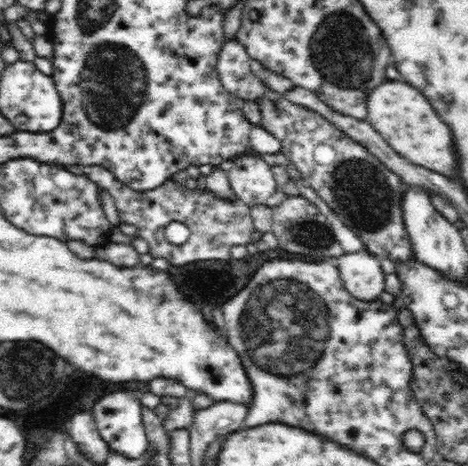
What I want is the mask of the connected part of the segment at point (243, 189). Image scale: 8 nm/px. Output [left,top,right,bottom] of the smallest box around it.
[227,155,276,207]

